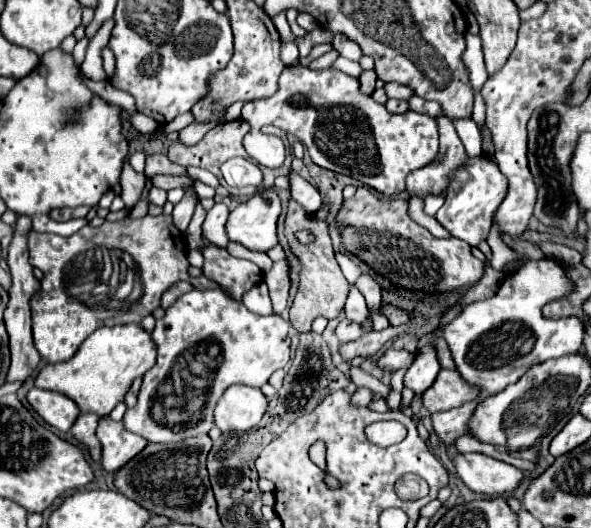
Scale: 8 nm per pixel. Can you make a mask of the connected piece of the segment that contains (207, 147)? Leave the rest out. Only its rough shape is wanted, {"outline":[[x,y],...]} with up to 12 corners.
{"outline":[[233,120],[207,132],[195,146],[171,142],[175,164],[213,172],[233,156],[247,158],[247,122]]}

